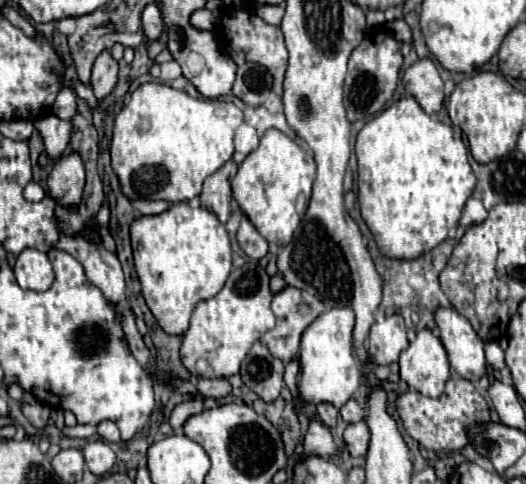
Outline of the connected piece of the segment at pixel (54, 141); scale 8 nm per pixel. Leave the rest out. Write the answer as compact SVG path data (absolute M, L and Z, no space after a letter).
M46 115L34 121L34 127L40 131L44 139L46 153L52 159L60 159L60 155L68 149L68 141L72 135L72 121L62 121L54 115Z

